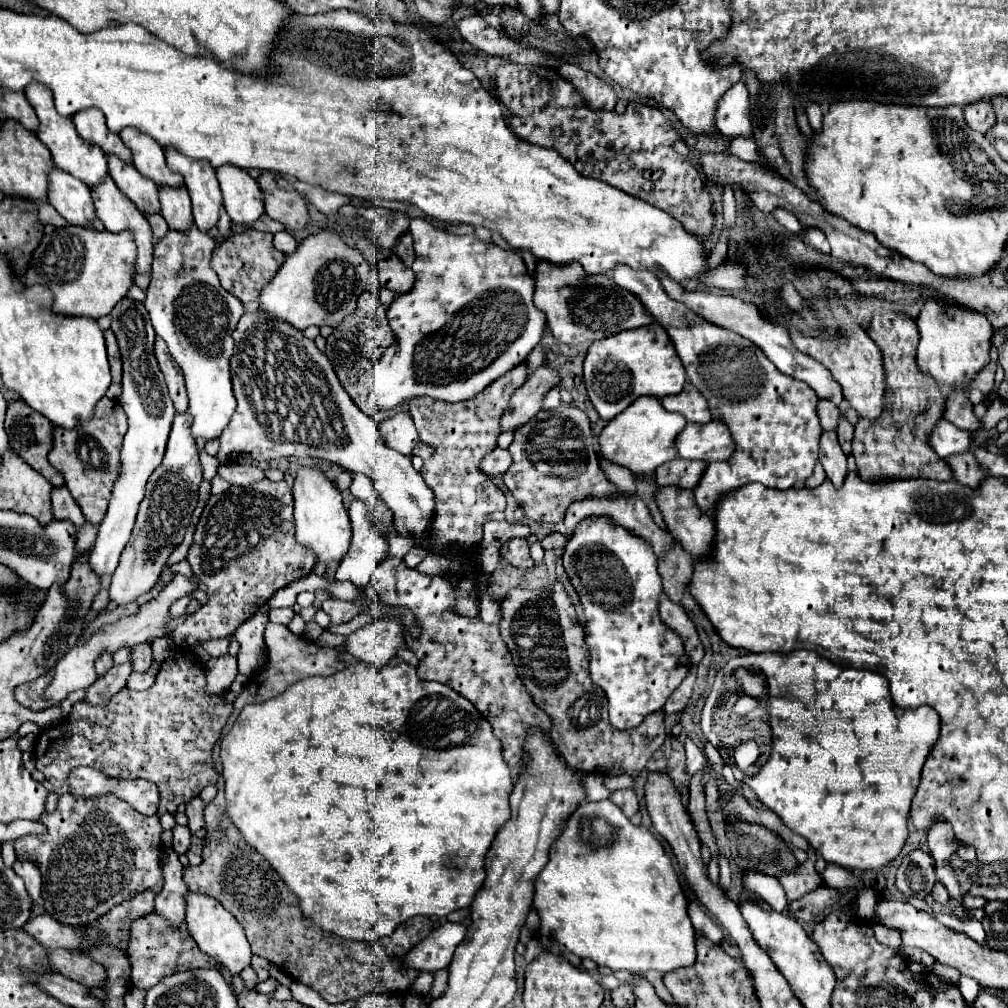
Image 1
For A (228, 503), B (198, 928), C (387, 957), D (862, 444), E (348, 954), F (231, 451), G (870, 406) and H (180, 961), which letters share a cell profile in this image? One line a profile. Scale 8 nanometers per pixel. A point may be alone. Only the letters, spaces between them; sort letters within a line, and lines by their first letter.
A
B
C E
D
F
G
H

